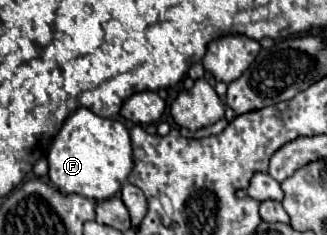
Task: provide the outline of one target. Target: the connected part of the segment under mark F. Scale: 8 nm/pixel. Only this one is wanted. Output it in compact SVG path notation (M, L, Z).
M79 108L67 118L49 148L49 178L61 194L83 194L93 200L107 200L121 190L133 168L131 138L119 120L109 120Z

